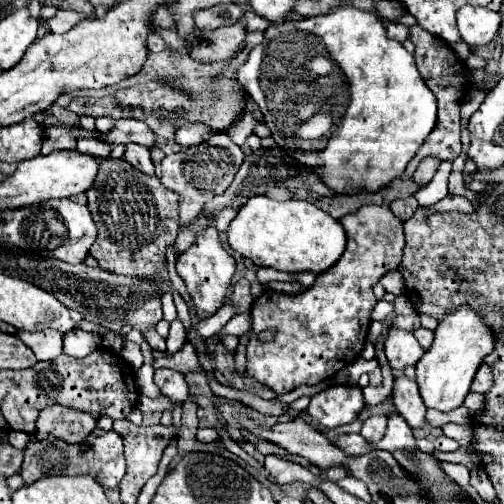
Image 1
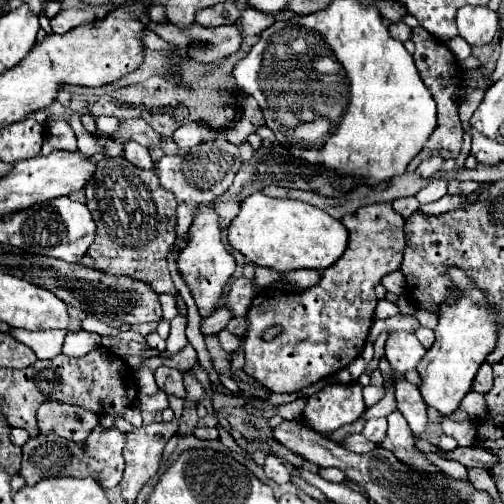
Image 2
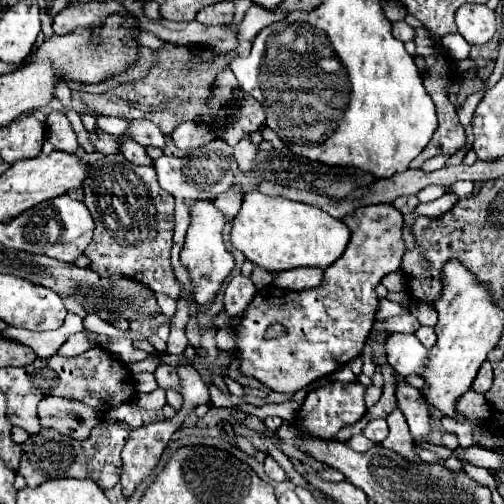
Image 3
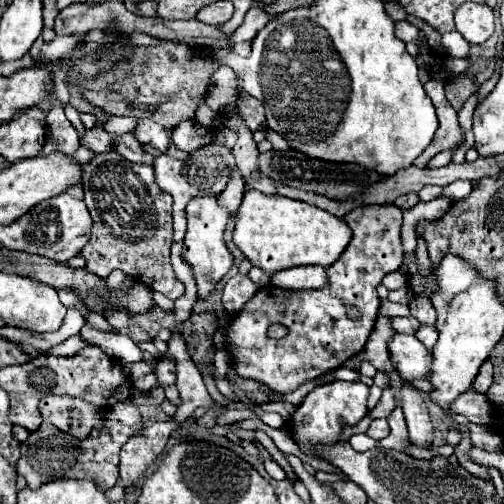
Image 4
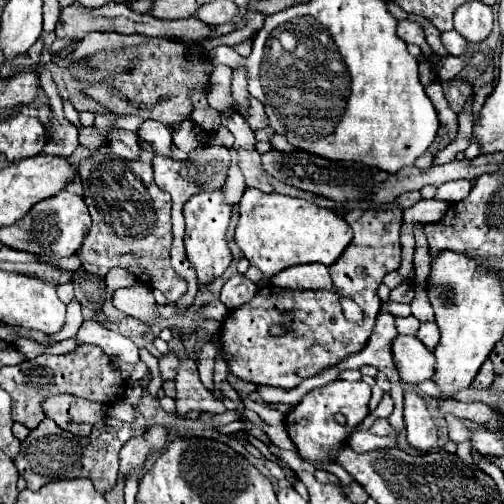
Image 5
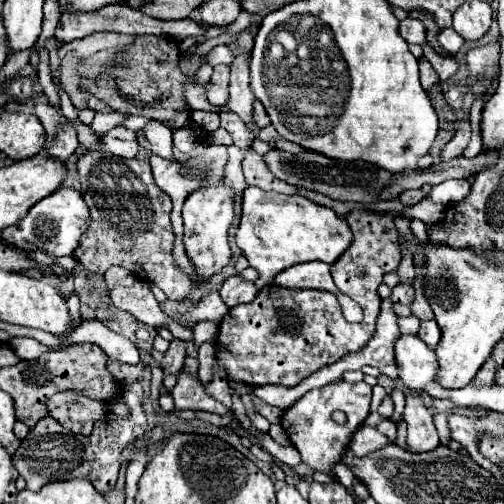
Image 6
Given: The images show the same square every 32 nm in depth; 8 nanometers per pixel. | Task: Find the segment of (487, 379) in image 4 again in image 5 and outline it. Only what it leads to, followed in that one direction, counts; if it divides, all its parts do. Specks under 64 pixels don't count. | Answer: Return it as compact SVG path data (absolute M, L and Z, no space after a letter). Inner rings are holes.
M486 360L486 362L482 364L482 368L480 368L480 372L476 374L472 386L474 386L474 388L490 388L492 382L494 382L494 366L492 366L490 360Z

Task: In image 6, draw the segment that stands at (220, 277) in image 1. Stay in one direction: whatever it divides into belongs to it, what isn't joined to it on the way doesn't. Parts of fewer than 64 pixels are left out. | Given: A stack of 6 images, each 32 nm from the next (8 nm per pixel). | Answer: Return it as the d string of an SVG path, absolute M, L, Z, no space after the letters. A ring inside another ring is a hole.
M218 182L208 188L200 188L188 196L184 202L184 246L190 262L196 266L196 272L202 280L210 280L210 276L218 274L230 262L230 246L228 246L228 228L234 218L234 200L230 198L230 188L226 182Z

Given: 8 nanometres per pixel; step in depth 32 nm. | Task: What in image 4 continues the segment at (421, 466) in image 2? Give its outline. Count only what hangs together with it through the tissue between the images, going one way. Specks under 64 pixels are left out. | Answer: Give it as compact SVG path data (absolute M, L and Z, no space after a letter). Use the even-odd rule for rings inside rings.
M396 406L394 412L388 416L388 424L390 424L390 434L388 434L386 442L390 444L390 448L408 454L408 446L410 446L408 428L406 428L406 420L404 420L400 406Z

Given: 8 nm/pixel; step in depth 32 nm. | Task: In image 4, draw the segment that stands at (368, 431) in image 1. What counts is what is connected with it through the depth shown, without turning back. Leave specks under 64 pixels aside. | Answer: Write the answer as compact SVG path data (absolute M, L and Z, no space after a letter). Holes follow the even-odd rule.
M380 418L380 420L372 420L372 424L370 424L368 430L366 430L366 434L372 436L372 438L376 438L376 440L386 438L388 432L390 432L390 428L388 428L388 422L386 422L384 418Z

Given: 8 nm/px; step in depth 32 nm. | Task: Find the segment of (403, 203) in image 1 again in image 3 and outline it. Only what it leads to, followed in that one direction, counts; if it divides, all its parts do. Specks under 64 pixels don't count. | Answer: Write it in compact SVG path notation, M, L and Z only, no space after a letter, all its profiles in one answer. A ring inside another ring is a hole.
M416 196L396 198L396 200L392 202L392 206L396 206L396 210L402 212L402 214L410 214L410 212L414 212L414 208L418 206L418 198L416 198Z

